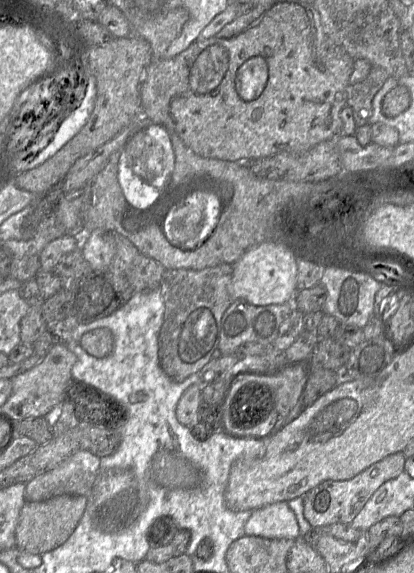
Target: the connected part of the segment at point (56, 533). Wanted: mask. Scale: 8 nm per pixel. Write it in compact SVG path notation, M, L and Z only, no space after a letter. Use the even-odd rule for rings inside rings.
M60 495L40 502L25 502L16 528L16 548L42 555L67 541L78 526L88 504L88 497Z

